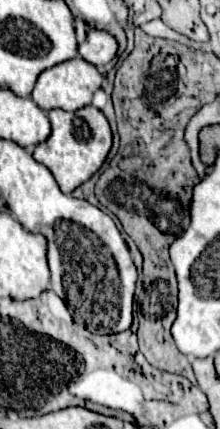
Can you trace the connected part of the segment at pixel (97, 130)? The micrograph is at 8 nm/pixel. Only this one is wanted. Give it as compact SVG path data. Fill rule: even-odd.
M88 105L78 111L64 111L64 109L52 109L48 113L52 123L52 135L48 141L34 147L34 159L42 165L46 165L54 179L58 181L60 189L70 195L78 185L88 181L104 163L110 147L112 147L112 131L108 125L108 119L102 115L100 109Z

